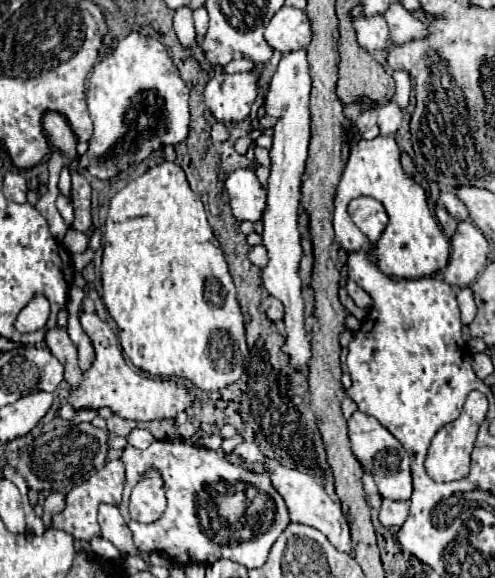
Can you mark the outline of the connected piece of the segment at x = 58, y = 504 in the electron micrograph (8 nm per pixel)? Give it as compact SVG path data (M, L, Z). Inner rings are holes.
M50 492L48 498L46 498L43 503L42 520L46 528L52 527L52 514L62 512L62 510L64 510L64 494L60 494L60 492Z

